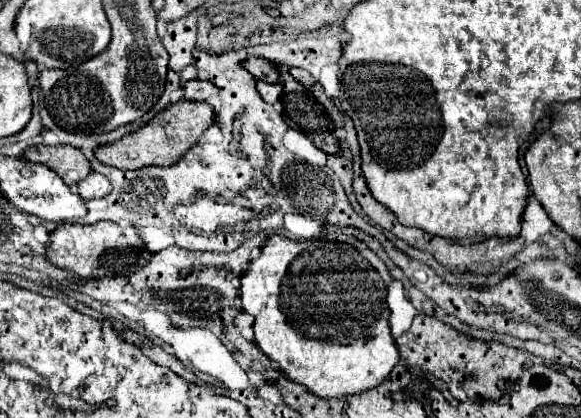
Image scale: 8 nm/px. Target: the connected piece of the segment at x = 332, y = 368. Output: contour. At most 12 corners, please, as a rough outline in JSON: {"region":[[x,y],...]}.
{"region":[[271,235],[241,277],[255,343],[331,399],[399,363],[349,243]]}

